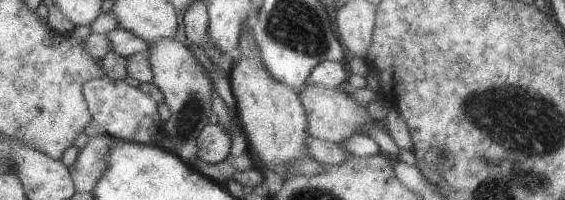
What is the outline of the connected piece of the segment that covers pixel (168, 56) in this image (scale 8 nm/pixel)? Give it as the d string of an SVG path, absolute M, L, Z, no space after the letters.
M179 35L157 39L154 43L148 44L145 53L152 74L150 82L160 90L170 110L170 117L163 123L163 136L171 140L174 145L172 150L189 165L197 155L195 137L209 123L212 81L192 52L184 47Z

